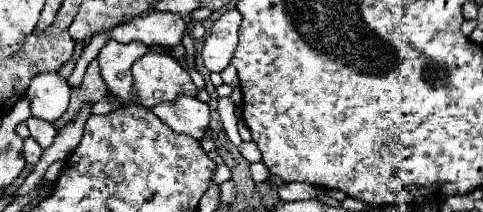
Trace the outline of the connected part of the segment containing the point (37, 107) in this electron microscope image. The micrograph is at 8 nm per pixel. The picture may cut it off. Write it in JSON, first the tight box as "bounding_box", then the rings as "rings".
{"bounding_box":[26,73,70,123],"rings":[[[58,73],[36,75],[26,91],[32,117],[54,123],[70,105],[70,85]]]}

